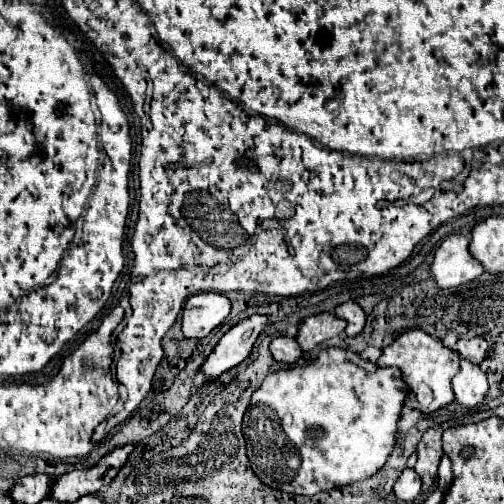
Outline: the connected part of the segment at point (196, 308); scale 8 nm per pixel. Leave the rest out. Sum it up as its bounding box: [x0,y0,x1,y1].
[181,293,231,339]

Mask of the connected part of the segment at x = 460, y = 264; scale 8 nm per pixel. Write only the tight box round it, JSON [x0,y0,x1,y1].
[431,235,483,287]

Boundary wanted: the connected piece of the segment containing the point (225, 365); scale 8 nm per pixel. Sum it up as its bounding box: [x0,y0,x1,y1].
[203,315,269,379]

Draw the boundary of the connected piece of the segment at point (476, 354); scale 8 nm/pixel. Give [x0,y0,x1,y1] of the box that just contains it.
[457,337,491,363]

